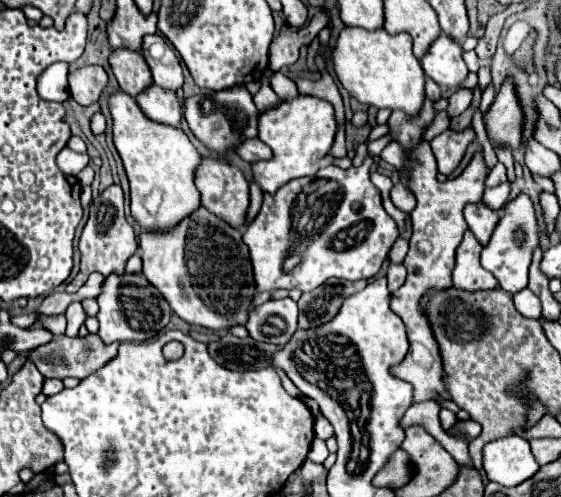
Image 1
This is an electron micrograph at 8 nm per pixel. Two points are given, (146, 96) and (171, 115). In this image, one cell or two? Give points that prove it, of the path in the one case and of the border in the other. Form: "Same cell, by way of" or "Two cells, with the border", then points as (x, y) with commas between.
Same cell, by way of (156, 105)

